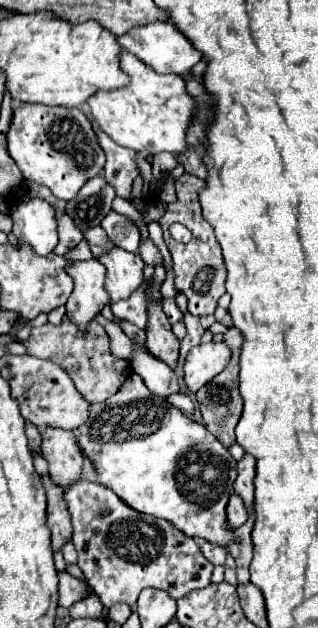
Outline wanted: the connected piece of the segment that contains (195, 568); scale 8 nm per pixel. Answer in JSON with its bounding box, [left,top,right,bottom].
[65,479,213,609]

